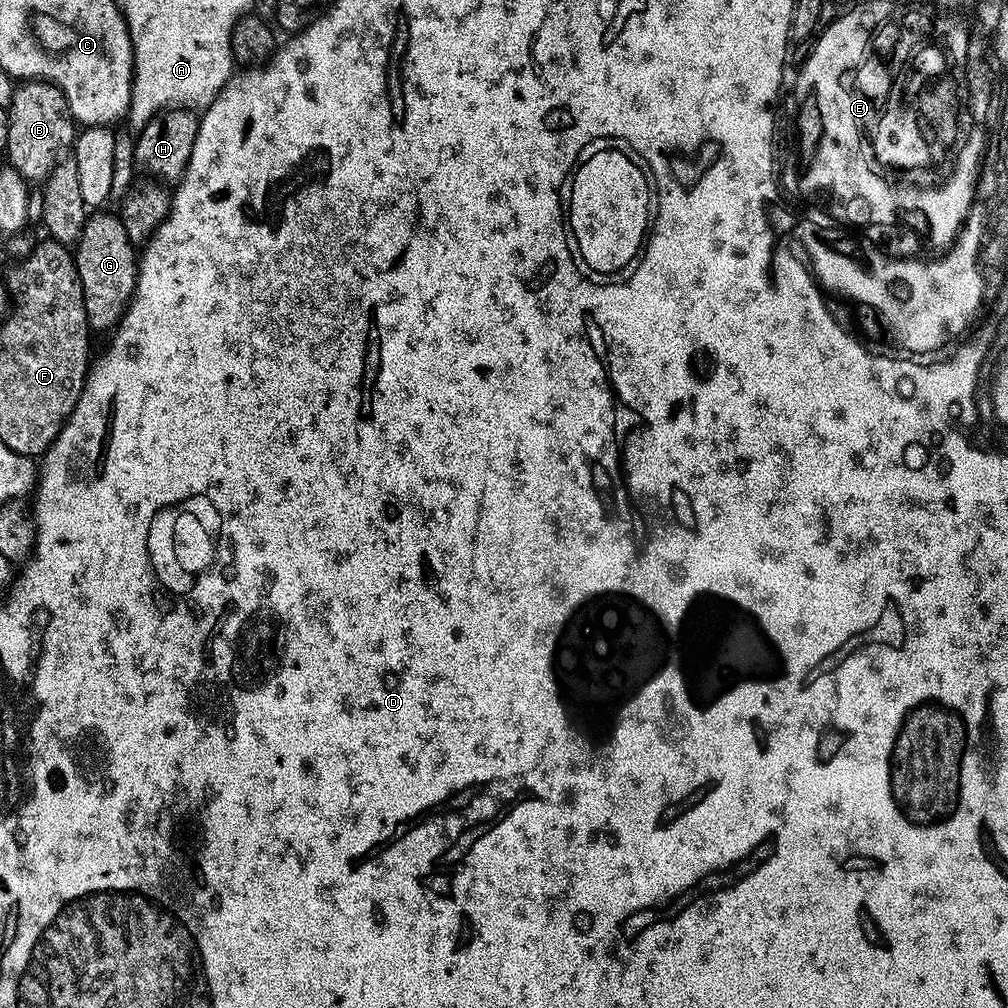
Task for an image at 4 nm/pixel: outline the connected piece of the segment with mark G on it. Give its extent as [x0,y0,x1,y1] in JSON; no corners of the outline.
[73,215,139,333]

